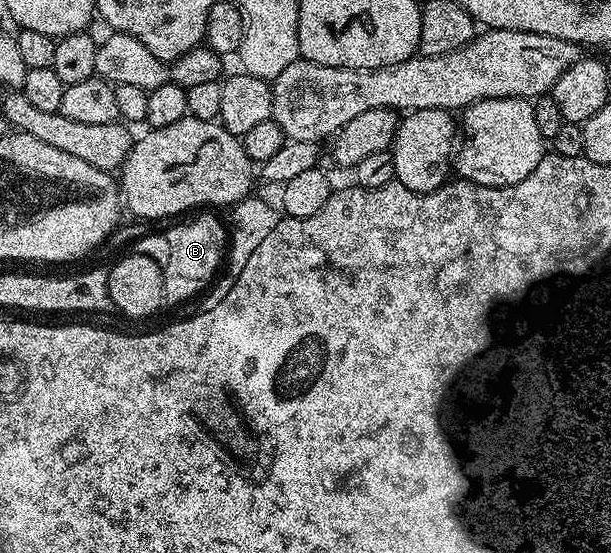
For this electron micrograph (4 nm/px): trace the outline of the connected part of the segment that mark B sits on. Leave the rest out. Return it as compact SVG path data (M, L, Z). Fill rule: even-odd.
M198 213L187 223L178 223L165 232L168 245L172 245L172 253L168 257L168 265L162 272L164 281L165 302L182 303L185 299L201 296L214 283L224 263L224 252L228 244L228 227L217 219L214 213Z

